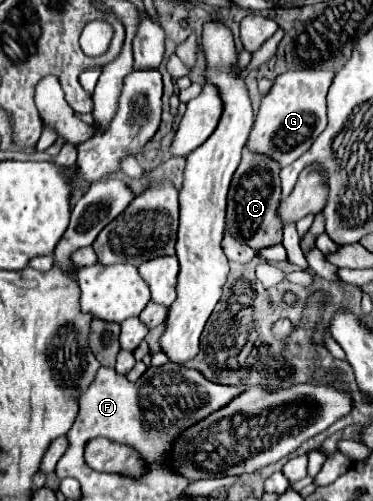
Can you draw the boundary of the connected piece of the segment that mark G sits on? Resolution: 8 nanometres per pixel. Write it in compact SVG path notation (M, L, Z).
M291 70L275 78L273 88L261 100L261 108L249 134L249 148L261 152L281 166L297 160L327 126L327 90L335 72L331 70Z

